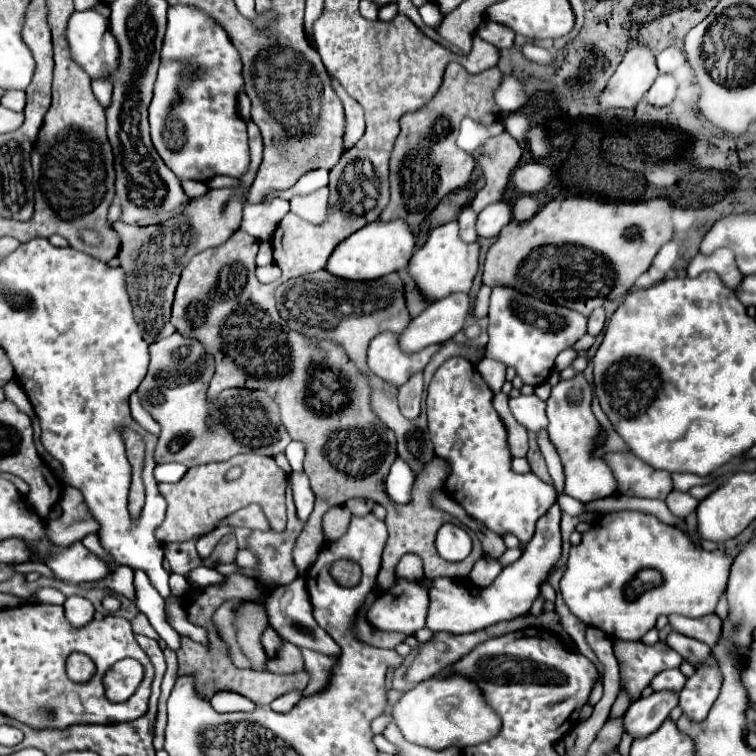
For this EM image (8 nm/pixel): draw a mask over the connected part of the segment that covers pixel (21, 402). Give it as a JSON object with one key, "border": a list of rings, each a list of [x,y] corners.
{"border":[[[11,380],[3,386],[3,390],[7,400],[15,403],[19,409],[25,409],[29,417],[35,417],[35,415],[33,415],[33,407],[31,407],[31,403],[27,401],[27,395],[25,395],[25,391],[21,389],[19,383]]]}

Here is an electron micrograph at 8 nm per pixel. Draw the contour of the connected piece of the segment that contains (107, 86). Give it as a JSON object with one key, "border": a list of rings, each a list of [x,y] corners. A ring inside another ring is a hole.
{"border":[[[105,79],[93,81],[93,93],[95,93],[97,101],[107,109],[107,105],[111,103],[111,89],[113,89],[113,85],[111,85],[111,83],[103,83],[103,81],[105,81]]]}

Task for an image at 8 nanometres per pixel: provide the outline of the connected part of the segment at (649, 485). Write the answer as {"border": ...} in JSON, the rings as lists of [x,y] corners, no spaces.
{"border":[[[609,453],[605,461],[613,469],[619,483],[619,493],[645,499],[665,499],[673,489],[671,475],[657,471],[631,453]]]}

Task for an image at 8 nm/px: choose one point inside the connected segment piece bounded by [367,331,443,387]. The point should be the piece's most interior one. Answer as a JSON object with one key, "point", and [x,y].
{"point":[385,359]}

